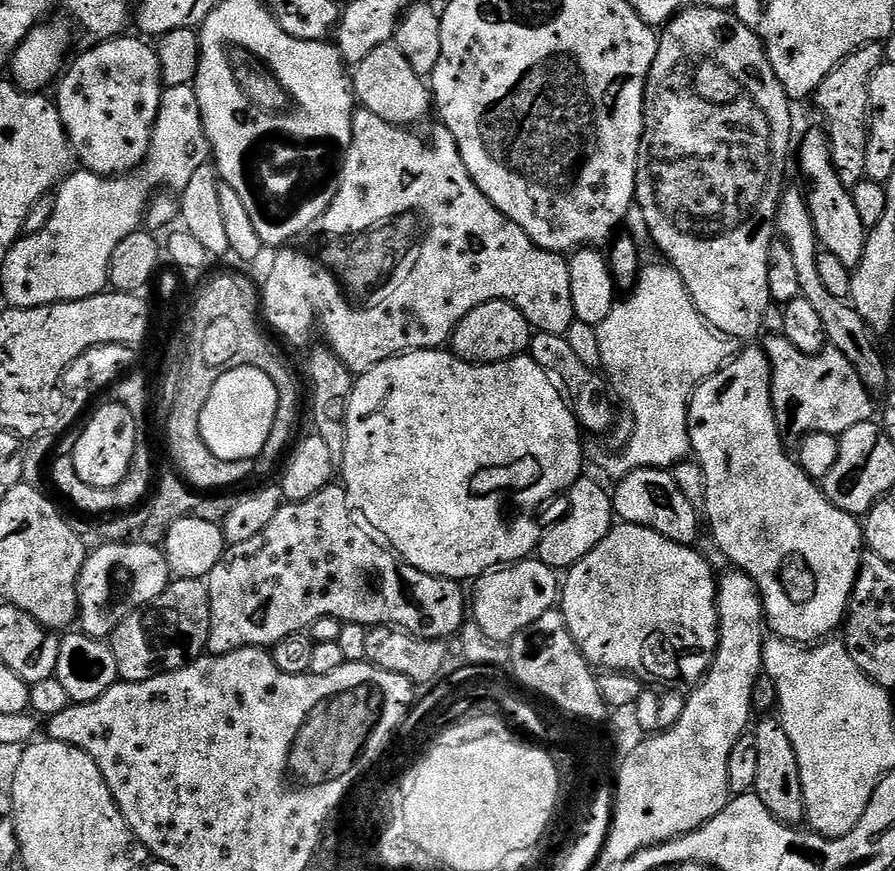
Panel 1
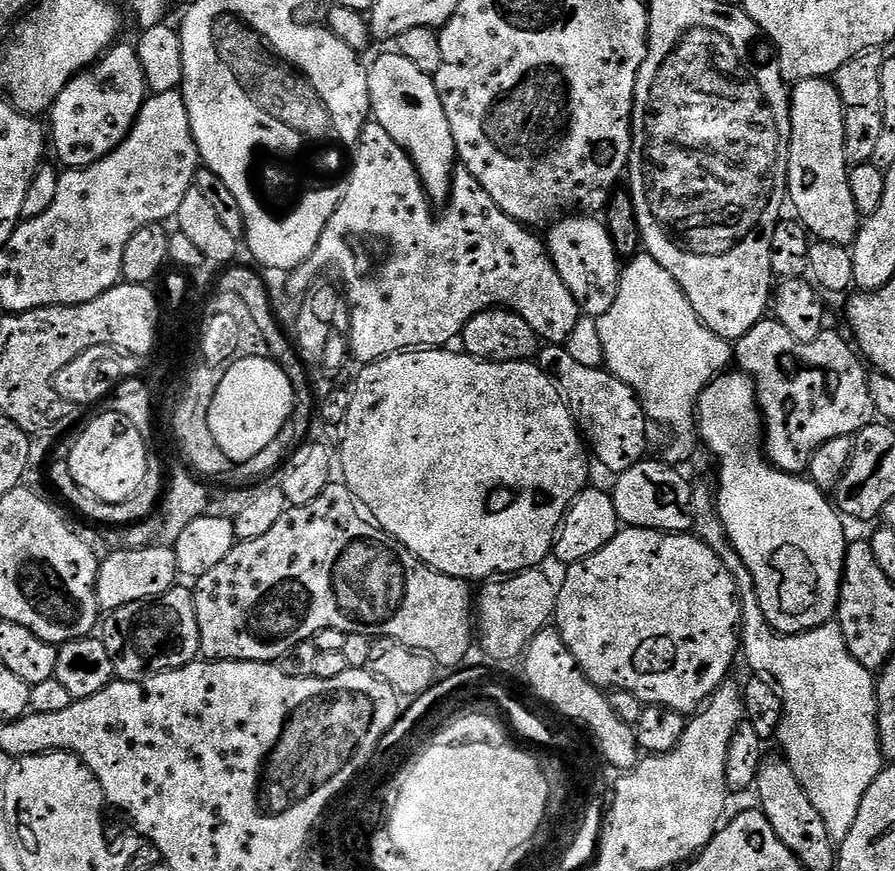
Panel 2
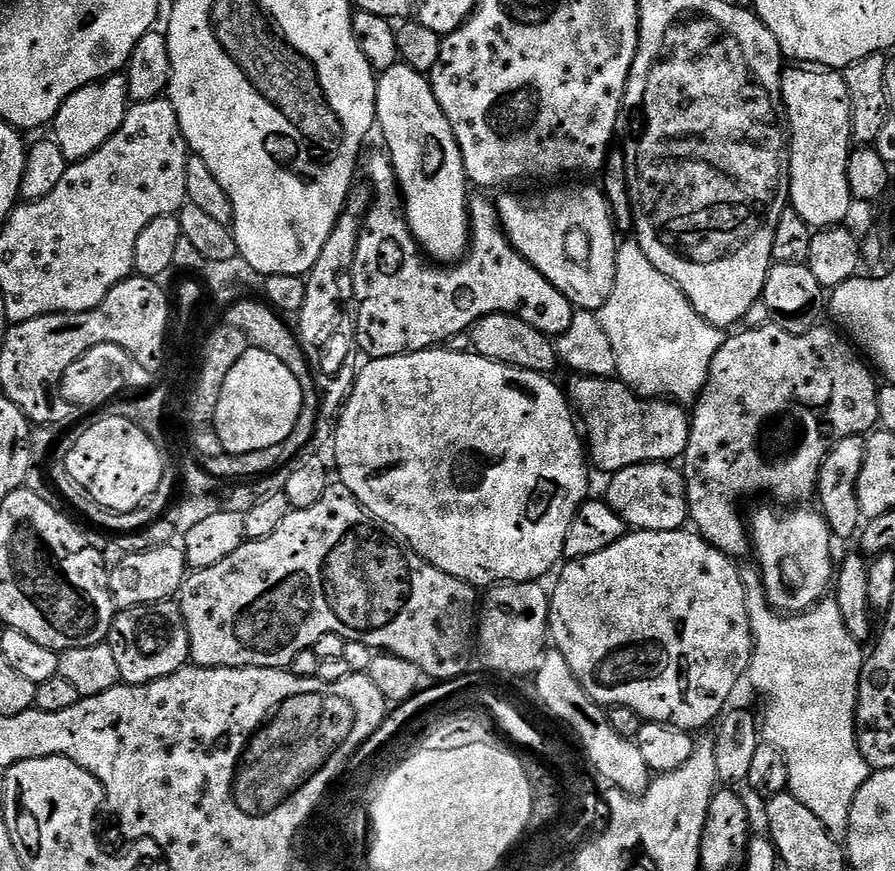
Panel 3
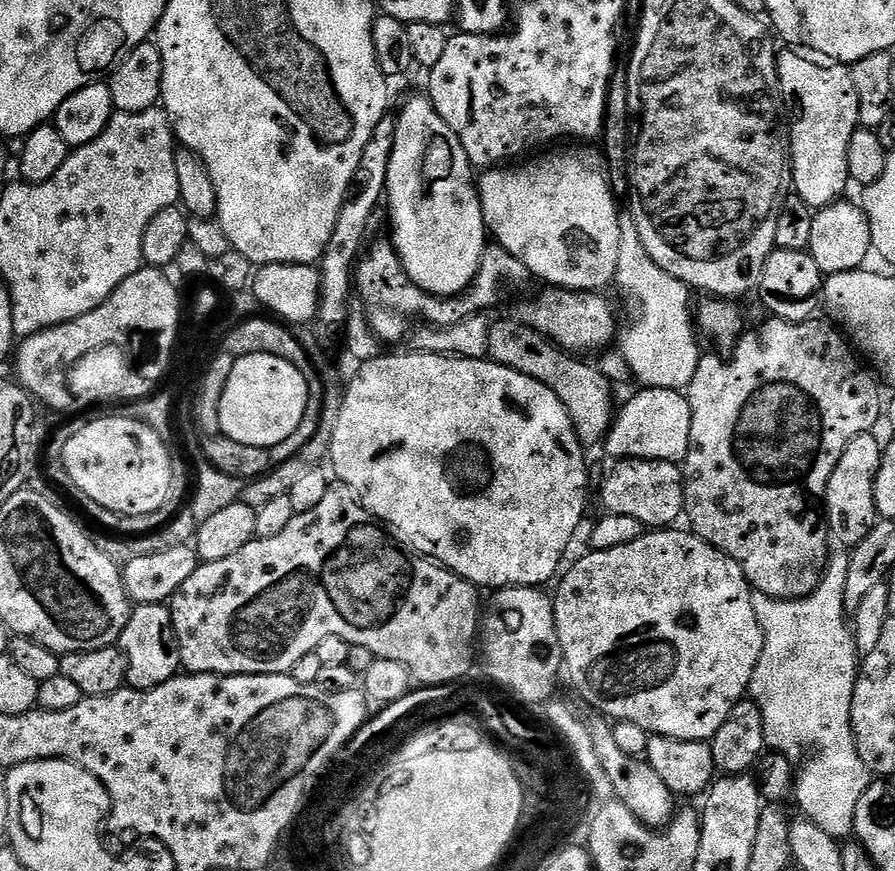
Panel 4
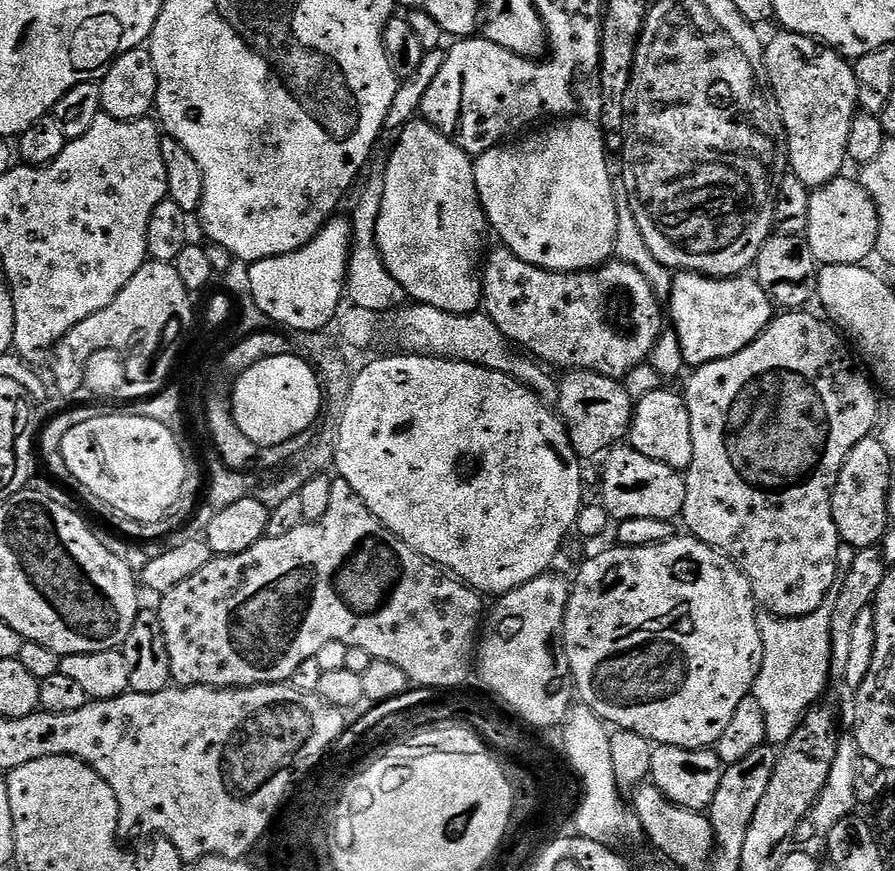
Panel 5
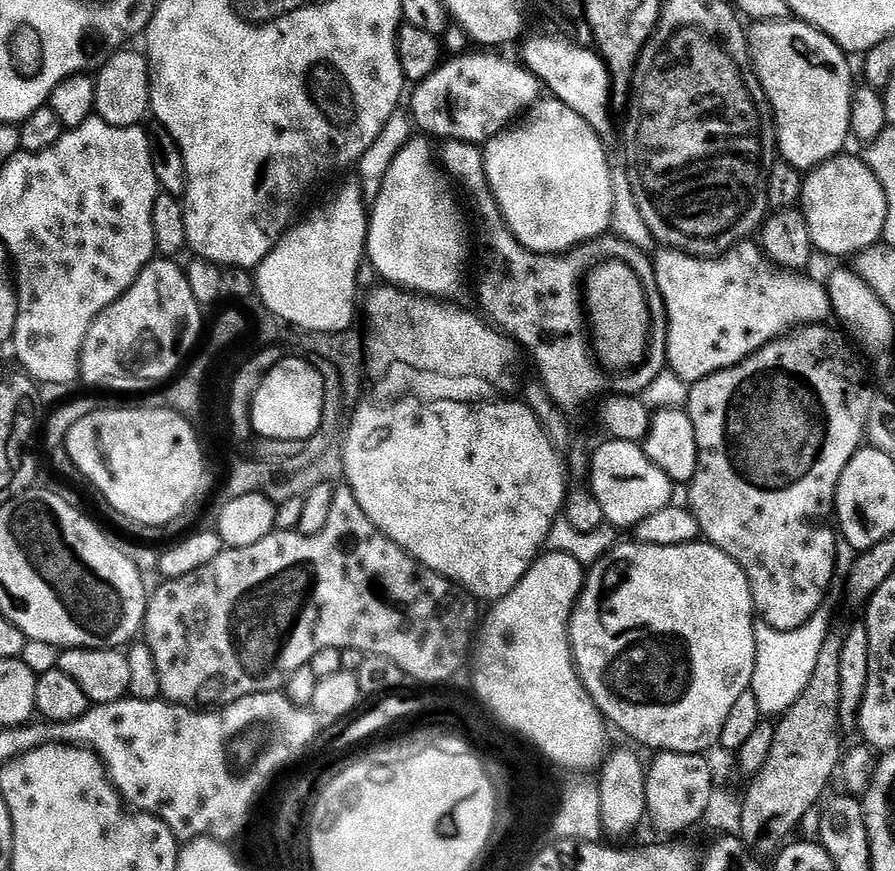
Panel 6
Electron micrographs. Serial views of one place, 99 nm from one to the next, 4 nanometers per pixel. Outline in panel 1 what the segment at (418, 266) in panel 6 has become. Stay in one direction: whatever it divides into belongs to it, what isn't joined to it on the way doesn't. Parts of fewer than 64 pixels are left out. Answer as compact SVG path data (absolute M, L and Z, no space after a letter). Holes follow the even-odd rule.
M383 44L361 64L355 65L350 79L359 107L365 112L378 114L378 118L391 124L416 126L434 104L429 85L418 74L414 74L410 62L406 62L404 55L392 44Z

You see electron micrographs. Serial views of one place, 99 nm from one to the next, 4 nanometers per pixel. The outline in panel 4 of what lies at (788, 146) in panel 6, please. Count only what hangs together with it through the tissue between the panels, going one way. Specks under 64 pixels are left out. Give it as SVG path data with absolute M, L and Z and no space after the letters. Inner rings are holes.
M796 50L784 51L776 58L780 90L785 97L796 99L800 111L792 128L790 124L790 184L802 202L819 210L836 203L850 188L848 151L850 138L860 127L858 94L854 91L852 73L845 65L817 62Z

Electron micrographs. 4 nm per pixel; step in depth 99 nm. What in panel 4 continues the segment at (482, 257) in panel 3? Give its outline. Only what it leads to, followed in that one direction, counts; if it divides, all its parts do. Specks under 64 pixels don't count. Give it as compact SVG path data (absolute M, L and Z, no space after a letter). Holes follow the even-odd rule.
M391 239L376 240L372 249L367 249L366 255L359 261L354 272L354 288L358 293L358 300L364 303L362 312L368 319L373 334L385 345L396 344L400 339L409 335L415 320L421 325L433 328L446 328L460 323L468 316L487 313L500 300L500 295L511 284L520 284L529 279L530 273L518 258L514 258L505 248L492 242L484 249L484 257L476 275L476 282L467 292L450 297L431 296L424 292L404 272L400 255L396 253Z

